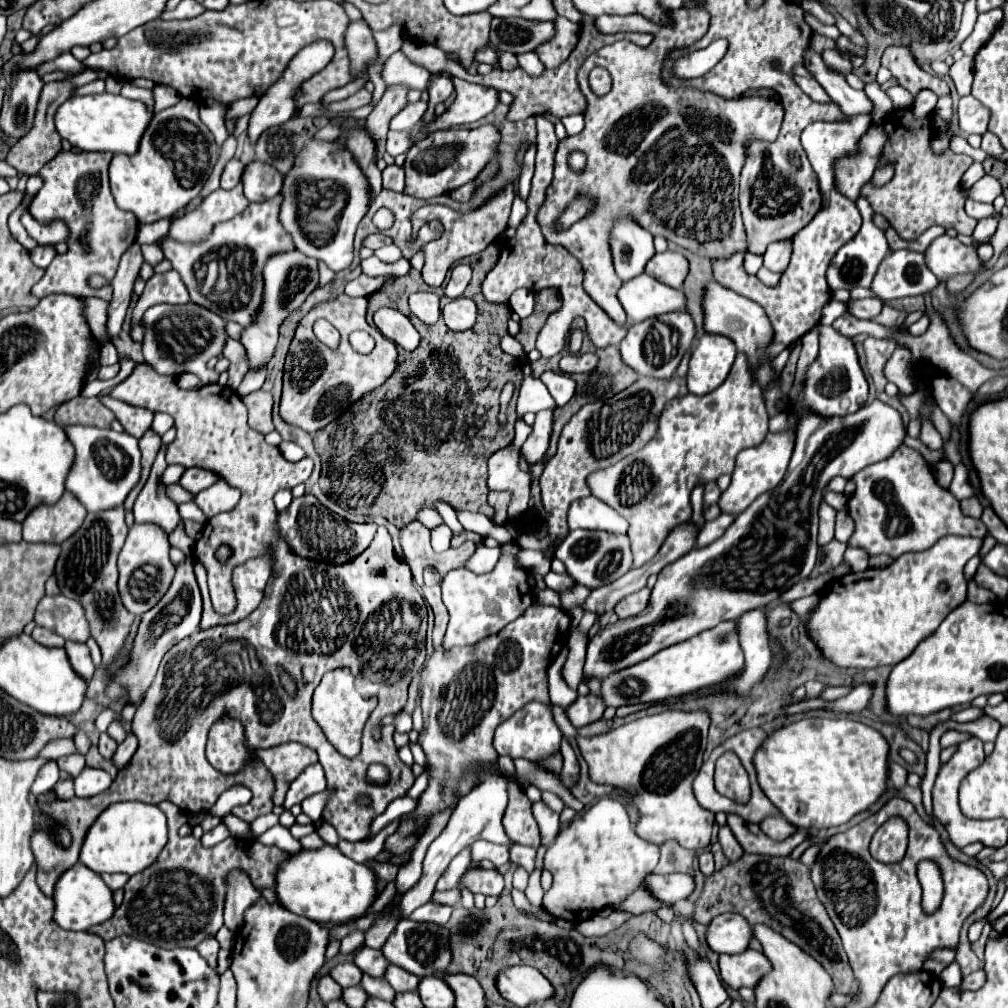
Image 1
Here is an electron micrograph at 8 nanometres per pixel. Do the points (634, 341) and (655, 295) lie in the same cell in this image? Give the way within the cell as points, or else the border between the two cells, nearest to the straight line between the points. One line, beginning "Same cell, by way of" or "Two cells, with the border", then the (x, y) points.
Two cells, with the border (632, 323), (639, 323), (644, 322), (648, 319), (655, 319), (659, 316), (662, 316), (663, 314), (668, 314), (671, 312), (688, 313)

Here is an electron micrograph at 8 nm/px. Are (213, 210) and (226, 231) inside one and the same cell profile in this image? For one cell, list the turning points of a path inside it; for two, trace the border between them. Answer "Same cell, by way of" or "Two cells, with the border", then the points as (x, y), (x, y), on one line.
Two cells, with the border (168, 237), (180, 243), (190, 245), (202, 244), (214, 232), (217, 224), (238, 216), (247, 206), (250, 206), (250, 203)

